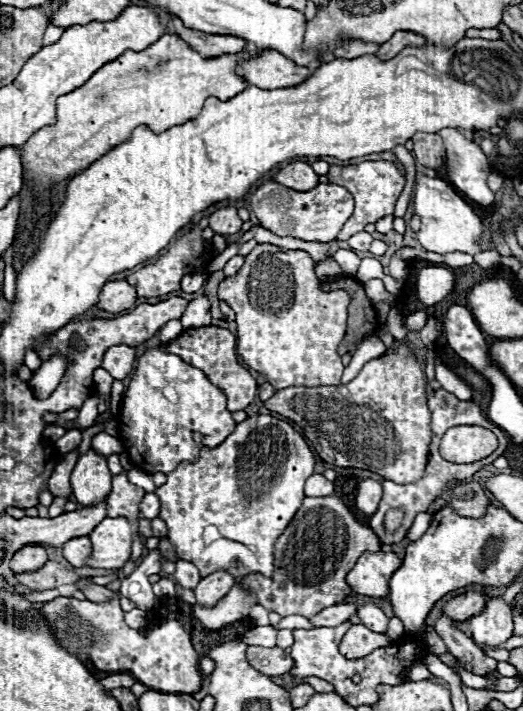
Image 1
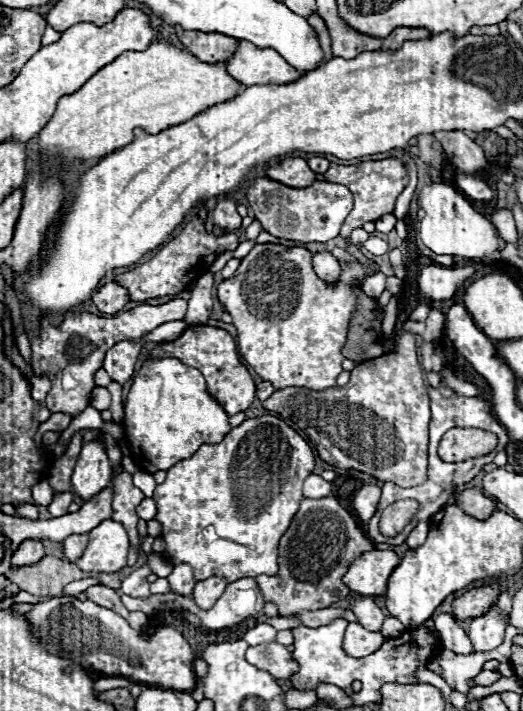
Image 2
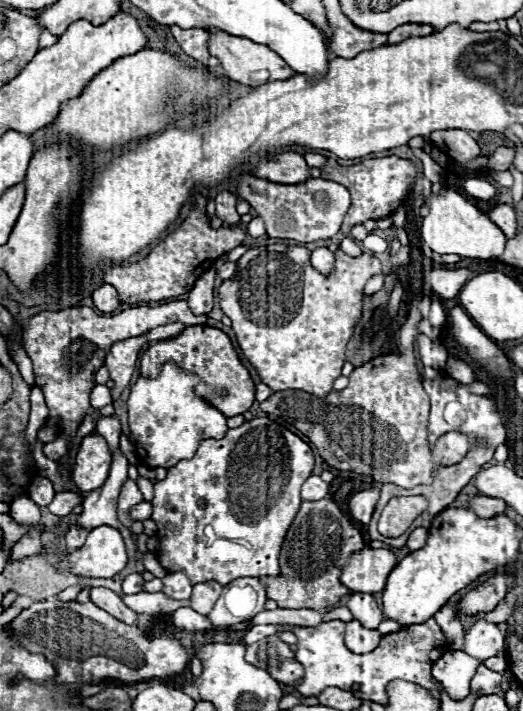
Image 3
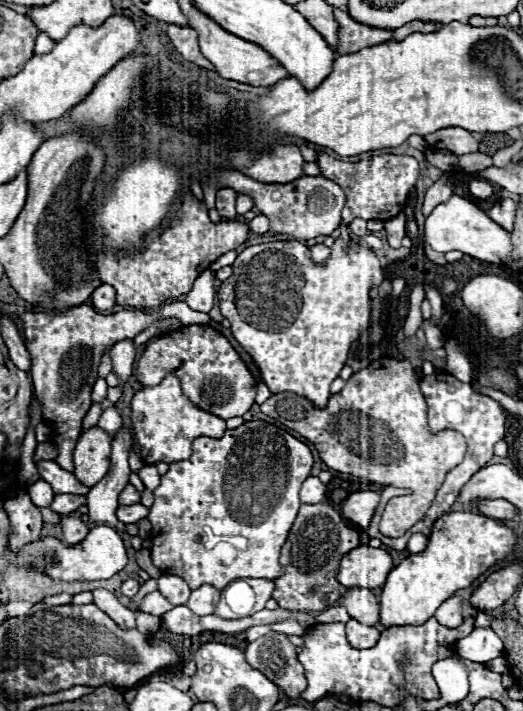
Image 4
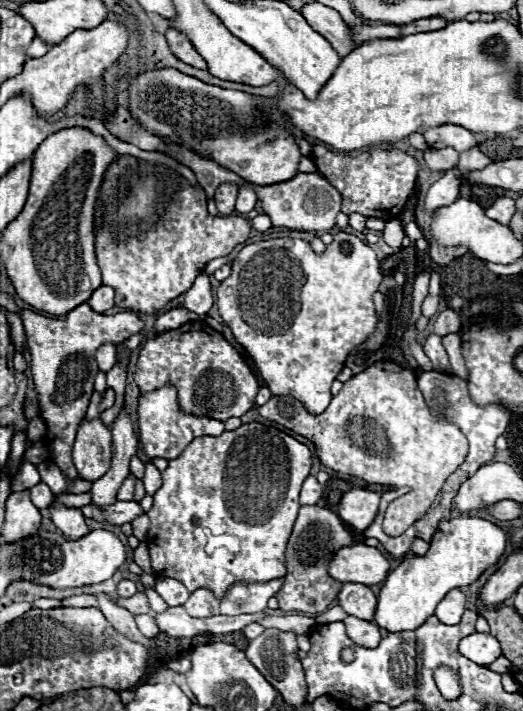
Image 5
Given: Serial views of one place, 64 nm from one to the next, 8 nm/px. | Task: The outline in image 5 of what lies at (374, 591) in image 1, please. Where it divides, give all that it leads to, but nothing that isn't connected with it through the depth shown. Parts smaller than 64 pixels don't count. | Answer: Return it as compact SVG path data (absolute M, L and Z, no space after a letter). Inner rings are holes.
M352 544L340 548L334 554L328 572L338 582L374 586L386 580L388 570L390 570L390 562L380 550L366 544Z

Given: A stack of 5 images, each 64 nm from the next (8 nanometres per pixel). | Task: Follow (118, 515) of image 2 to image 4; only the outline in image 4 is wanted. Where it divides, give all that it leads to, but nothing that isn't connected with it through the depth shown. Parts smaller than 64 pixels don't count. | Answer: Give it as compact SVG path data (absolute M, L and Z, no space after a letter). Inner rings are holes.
M128 484L122 492L120 492L120 506L124 506L124 504L138 504L140 502L140 492L132 486L132 484Z

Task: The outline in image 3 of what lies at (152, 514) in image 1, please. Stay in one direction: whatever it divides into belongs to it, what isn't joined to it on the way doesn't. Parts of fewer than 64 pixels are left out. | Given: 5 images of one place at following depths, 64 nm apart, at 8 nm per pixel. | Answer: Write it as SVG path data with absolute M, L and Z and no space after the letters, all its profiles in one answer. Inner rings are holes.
M140 502L130 510L130 516L134 520L148 520L152 516L152 504L150 502Z

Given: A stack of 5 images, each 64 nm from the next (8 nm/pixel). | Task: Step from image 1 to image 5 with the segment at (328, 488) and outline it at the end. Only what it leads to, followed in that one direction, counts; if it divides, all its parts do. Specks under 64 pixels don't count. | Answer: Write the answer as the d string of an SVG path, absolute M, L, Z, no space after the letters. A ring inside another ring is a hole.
M308 476L304 480L304 486L302 486L302 492L300 492L300 504L302 506L312 506L316 504L320 498L322 498L322 492L324 488L318 484L318 480L314 476Z

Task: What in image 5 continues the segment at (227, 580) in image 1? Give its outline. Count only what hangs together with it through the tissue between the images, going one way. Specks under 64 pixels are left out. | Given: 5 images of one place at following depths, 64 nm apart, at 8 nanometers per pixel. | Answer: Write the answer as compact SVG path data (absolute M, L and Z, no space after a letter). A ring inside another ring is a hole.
M198 588L196 592L190 594L188 604L184 604L184 608L194 618L208 618L218 614L218 604L220 598L216 598L208 588Z

